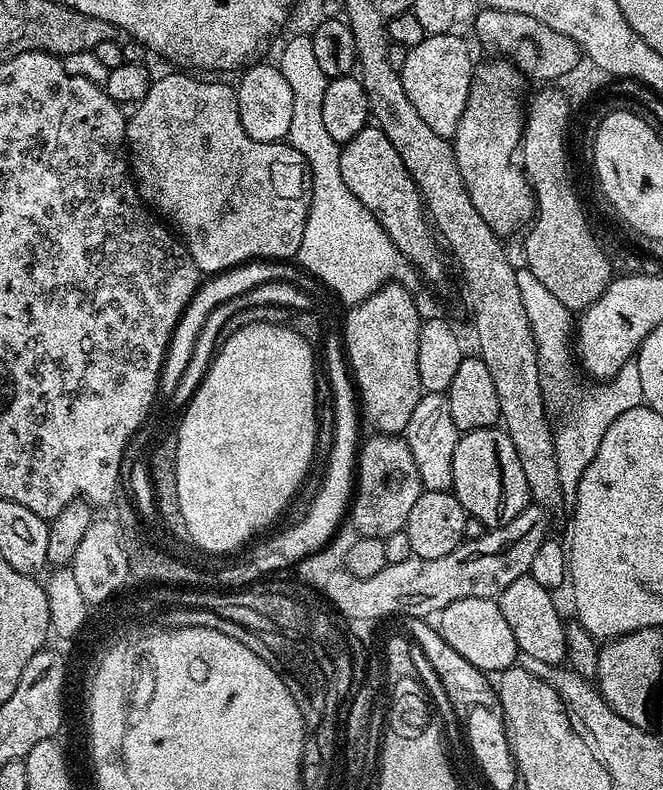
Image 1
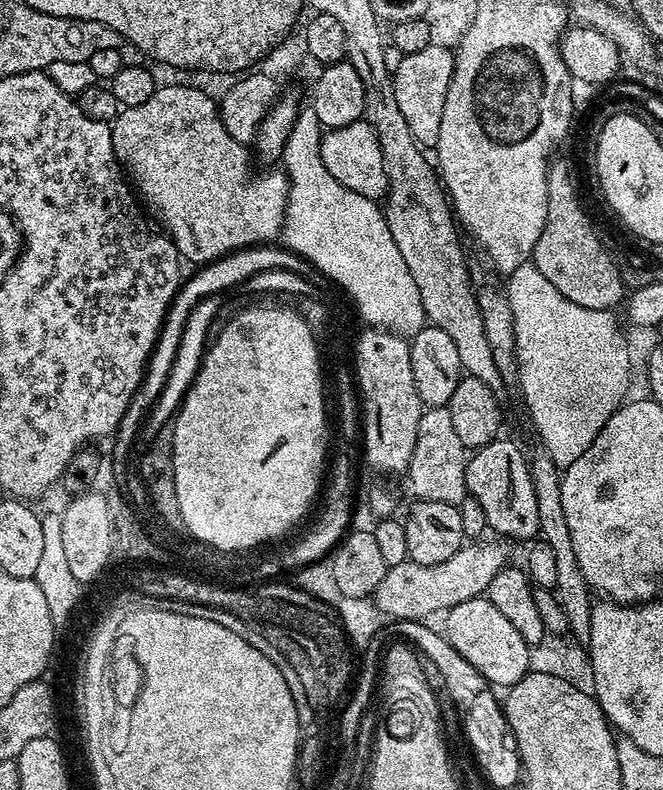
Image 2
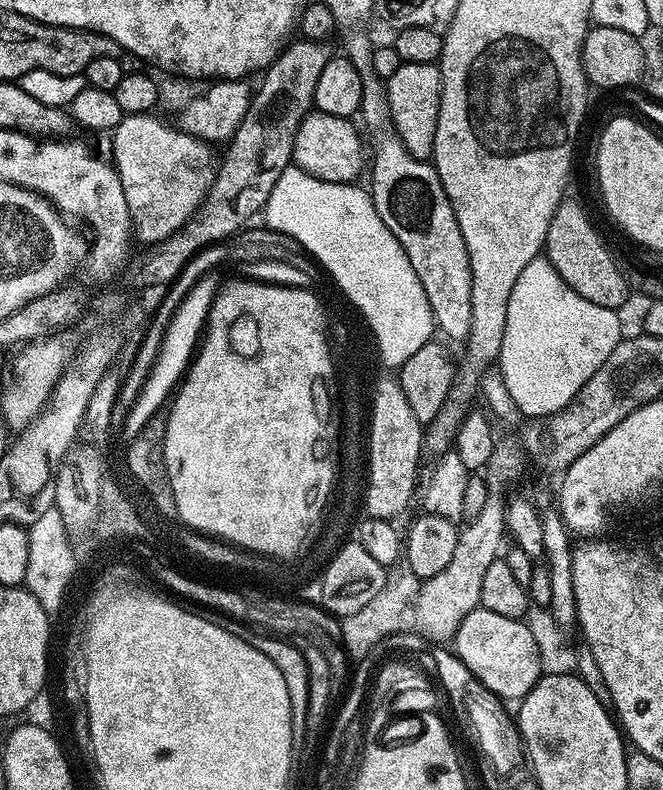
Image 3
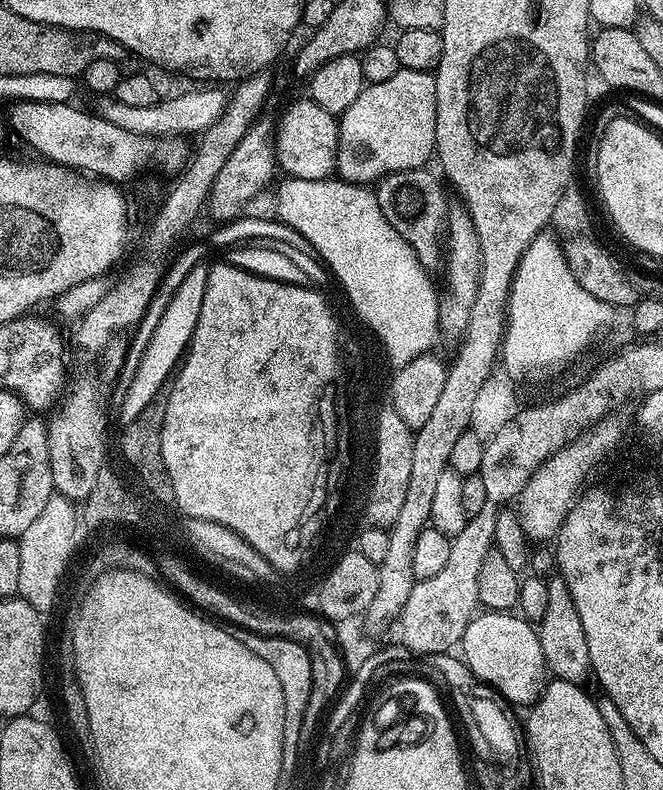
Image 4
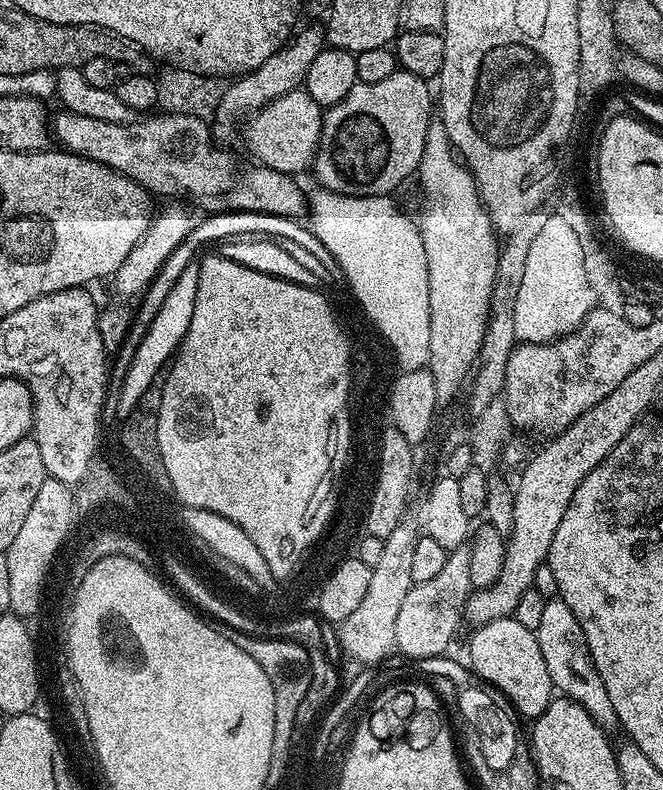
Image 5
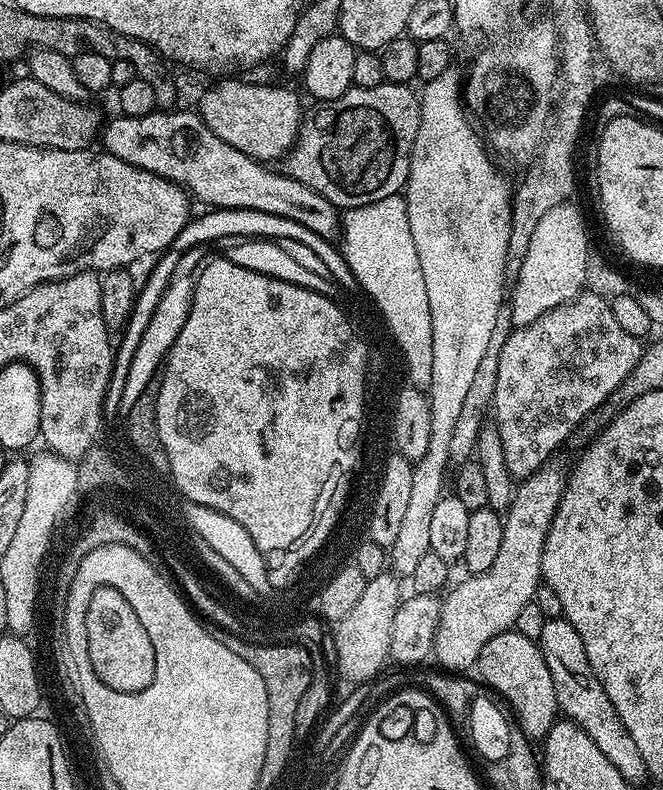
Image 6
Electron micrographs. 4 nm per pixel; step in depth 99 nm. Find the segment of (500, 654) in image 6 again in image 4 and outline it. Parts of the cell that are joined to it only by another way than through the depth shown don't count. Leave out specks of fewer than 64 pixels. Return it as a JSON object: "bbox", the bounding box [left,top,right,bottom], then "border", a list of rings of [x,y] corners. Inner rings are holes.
{"bbox":[462,611,546,706],"border":[[[481,611],[472,617],[472,621],[466,626],[462,641],[462,659],[468,665],[468,669],[476,675],[478,680],[494,689],[497,694],[504,697],[509,705],[524,704],[531,706],[540,697],[540,690],[546,683],[546,665],[544,651],[540,645],[539,631],[529,621],[519,614],[507,612]]]}

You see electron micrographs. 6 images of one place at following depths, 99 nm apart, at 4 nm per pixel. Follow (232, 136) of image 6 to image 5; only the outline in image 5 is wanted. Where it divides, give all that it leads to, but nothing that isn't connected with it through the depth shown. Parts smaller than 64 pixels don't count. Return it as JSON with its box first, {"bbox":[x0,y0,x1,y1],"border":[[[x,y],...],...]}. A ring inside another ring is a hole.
{"bbox":[242,90,322,174],"border":[[[297,90],[295,92],[291,92],[290,94],[282,94],[278,97],[277,100],[271,100],[265,106],[265,108],[259,108],[257,112],[254,113],[254,115],[251,117],[252,120],[249,122],[248,125],[245,126],[245,128],[242,128],[242,136],[244,132],[244,140],[246,143],[248,143],[248,148],[250,151],[253,152],[254,155],[257,156],[259,163],[263,165],[263,167],[266,168],[273,168],[274,170],[278,170],[279,172],[287,172],[289,174],[297,174],[296,172],[300,172],[303,170],[304,167],[311,165],[313,161],[315,161],[316,158],[316,150],[320,147],[320,126],[322,123],[322,105],[318,102],[314,102],[314,98],[310,98],[310,94],[307,92],[307,90]]]}

